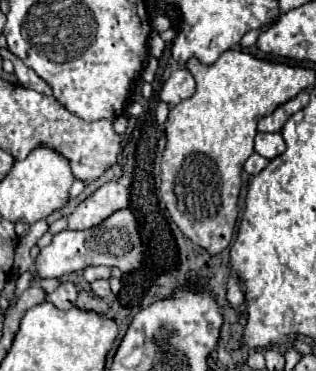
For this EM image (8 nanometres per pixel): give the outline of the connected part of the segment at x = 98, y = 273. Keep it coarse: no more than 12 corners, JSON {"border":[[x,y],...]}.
{"border":[[86,267],[84,279],[92,283],[96,279],[110,279],[108,267]]}

